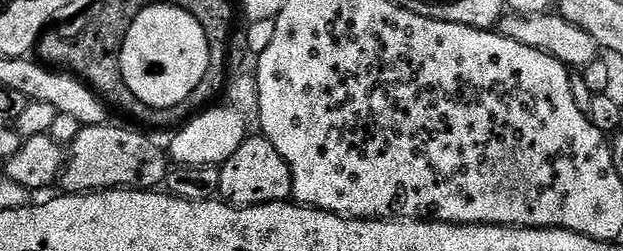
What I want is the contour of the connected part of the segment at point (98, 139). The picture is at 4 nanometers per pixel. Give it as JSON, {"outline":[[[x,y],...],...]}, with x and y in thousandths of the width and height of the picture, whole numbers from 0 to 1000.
{"outline":[[[181,486],[132,506],[130,530],[117,558],[95,721],[106,769],[135,773],[183,749],[252,757],[266,729],[274,681],[266,594],[260,578],[257,590],[242,546],[231,542],[239,538],[231,522],[213,502],[201,506],[207,510],[186,510]]]}

